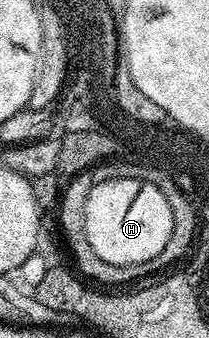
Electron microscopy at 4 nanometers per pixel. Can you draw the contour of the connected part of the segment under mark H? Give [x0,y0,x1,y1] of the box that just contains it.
[82,177,174,264]

